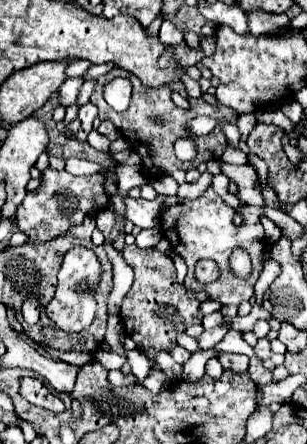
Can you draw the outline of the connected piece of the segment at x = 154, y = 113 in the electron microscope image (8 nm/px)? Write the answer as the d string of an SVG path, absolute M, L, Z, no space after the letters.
M116 68L108 74L108 78L128 78L132 84L134 84L134 94L132 94L132 104L126 112L114 112L106 100L104 100L104 86L110 82L106 80L104 84L100 84L90 102L96 104L100 108L100 118L106 118L106 120L112 120L114 126L118 126L118 130L122 132L122 136L130 142L132 150L140 156L142 160L142 168L152 174L152 176L158 176L158 174L172 174L176 170L188 170L190 164L186 162L180 162L174 154L174 140L180 138L180 136L186 136L186 124L204 114L204 116L212 116L212 118L226 118L224 110L214 110L210 104L206 104L202 98L188 98L190 102L190 108L184 110L184 108L178 108L174 102L172 102L172 90L170 86L160 86L160 88L154 88L154 90L146 90L146 86L142 86L142 82L138 82L138 78L134 78L134 74L130 74L128 70L122 70L122 68Z

